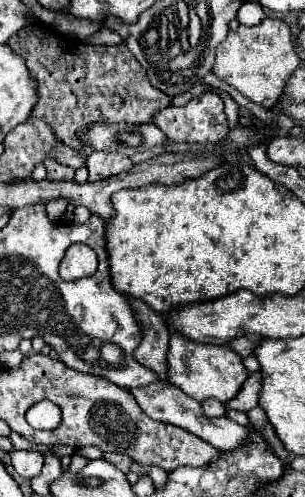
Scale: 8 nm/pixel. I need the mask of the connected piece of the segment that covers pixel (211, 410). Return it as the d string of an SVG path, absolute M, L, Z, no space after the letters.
M214 398L202 402L202 410L204 410L204 414L210 416L210 418L214 418L214 416L224 416L224 414L226 414L224 404L218 402L218 400L214 400Z

